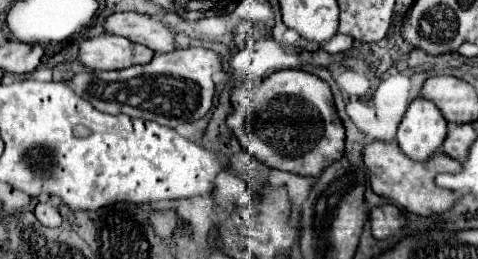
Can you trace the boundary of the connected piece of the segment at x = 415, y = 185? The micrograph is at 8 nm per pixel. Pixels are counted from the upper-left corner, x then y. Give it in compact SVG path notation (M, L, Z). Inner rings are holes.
M374 140L370 144L366 144L362 148L362 162L368 168L368 178L370 178L370 188L378 194L388 198L392 204L418 214L418 216L432 216L432 214L440 214L446 212L448 208L454 206L456 198L452 196L452 192L444 192L442 188L438 188L434 184L434 176L438 172L458 172L462 166L458 160L448 158L444 152L434 152L428 160L424 162L416 162L412 158L408 158L406 154L400 152L396 140L392 142L380 142Z

